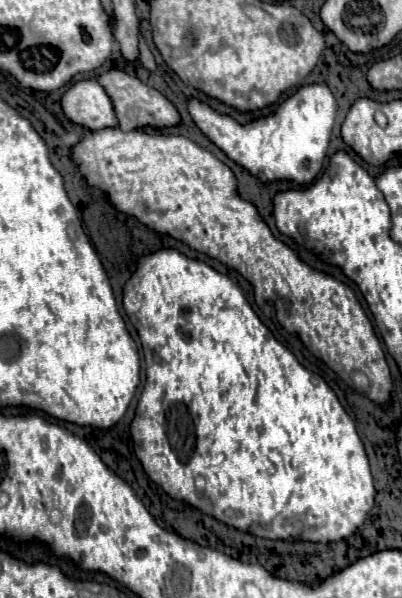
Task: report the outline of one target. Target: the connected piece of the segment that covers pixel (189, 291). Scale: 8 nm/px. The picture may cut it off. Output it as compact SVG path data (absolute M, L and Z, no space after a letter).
M162 249L142 257L136 273L124 285L124 311L128 313L128 319L140 337L140 345L146 357L146 385L140 395L134 421L130 425L130 433L134 441L134 453L140 459L146 475L156 485L160 485L172 499L184 501L190 507L218 519L220 523L232 525L234 529L248 531L264 539L332 543L354 535L354 531L362 527L364 519L374 507L376 491L370 475L368 457L356 433L354 421L348 417L328 383L322 377L312 375L308 369L304 369L294 353L274 339L274 335L258 319L236 283L232 283L226 275L214 271L204 261L188 259L174 249Z

